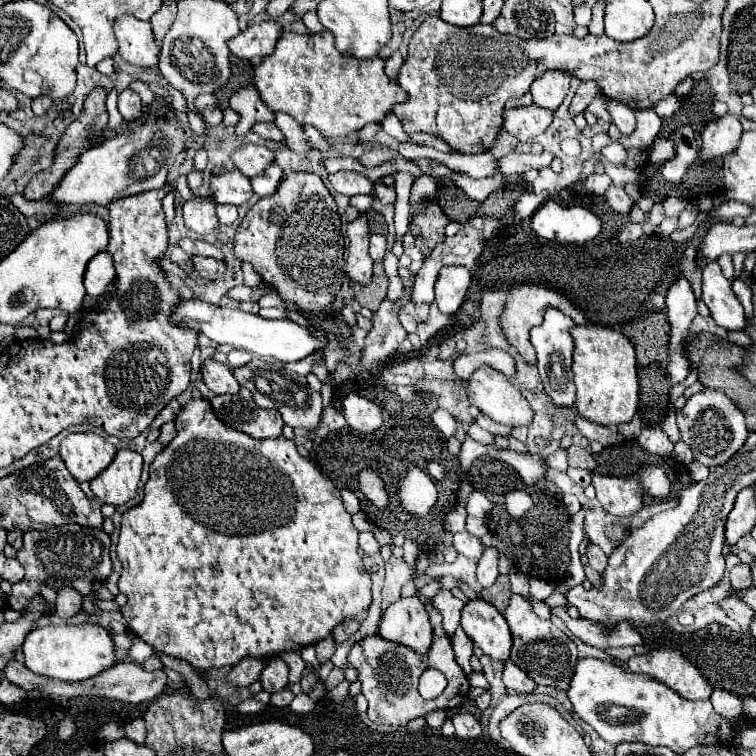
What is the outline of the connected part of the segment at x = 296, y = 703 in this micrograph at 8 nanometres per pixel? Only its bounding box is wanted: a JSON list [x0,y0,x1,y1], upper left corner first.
[290,692,316,714]

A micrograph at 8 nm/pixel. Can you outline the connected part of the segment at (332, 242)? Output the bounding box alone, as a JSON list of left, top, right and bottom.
[234,172,344,316]

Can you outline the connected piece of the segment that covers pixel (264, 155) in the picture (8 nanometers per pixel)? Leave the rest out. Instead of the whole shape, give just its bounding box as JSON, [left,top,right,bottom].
[232,144,274,178]

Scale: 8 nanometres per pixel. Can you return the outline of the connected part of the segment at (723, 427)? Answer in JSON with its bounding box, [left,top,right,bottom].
[678,388,748,468]

